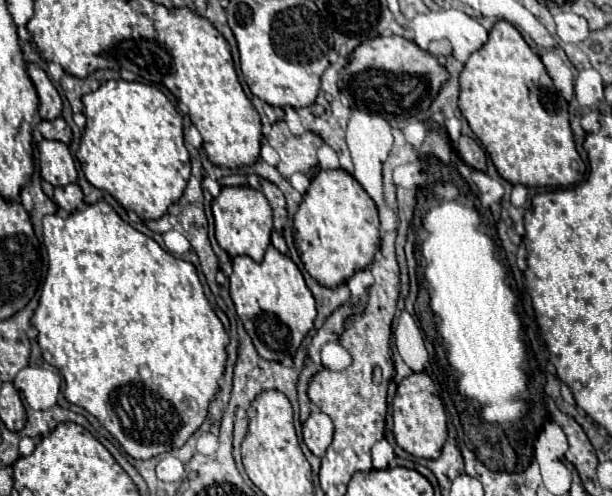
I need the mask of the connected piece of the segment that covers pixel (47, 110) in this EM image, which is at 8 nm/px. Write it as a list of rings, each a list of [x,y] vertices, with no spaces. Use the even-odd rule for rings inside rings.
[[[28,64],[28,76],[32,78],[38,98],[40,98],[40,118],[54,120],[62,112],[62,98],[58,90],[54,88],[52,80],[46,76],[46,72],[38,64]]]

